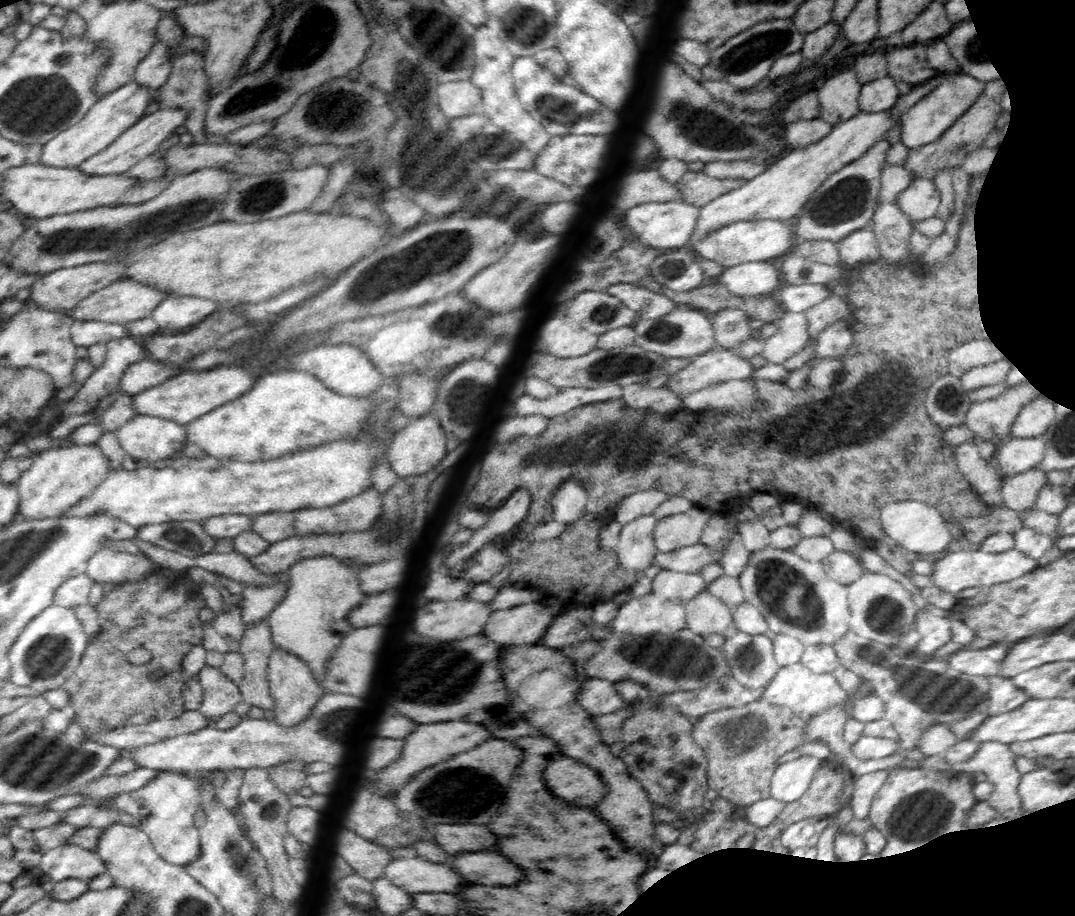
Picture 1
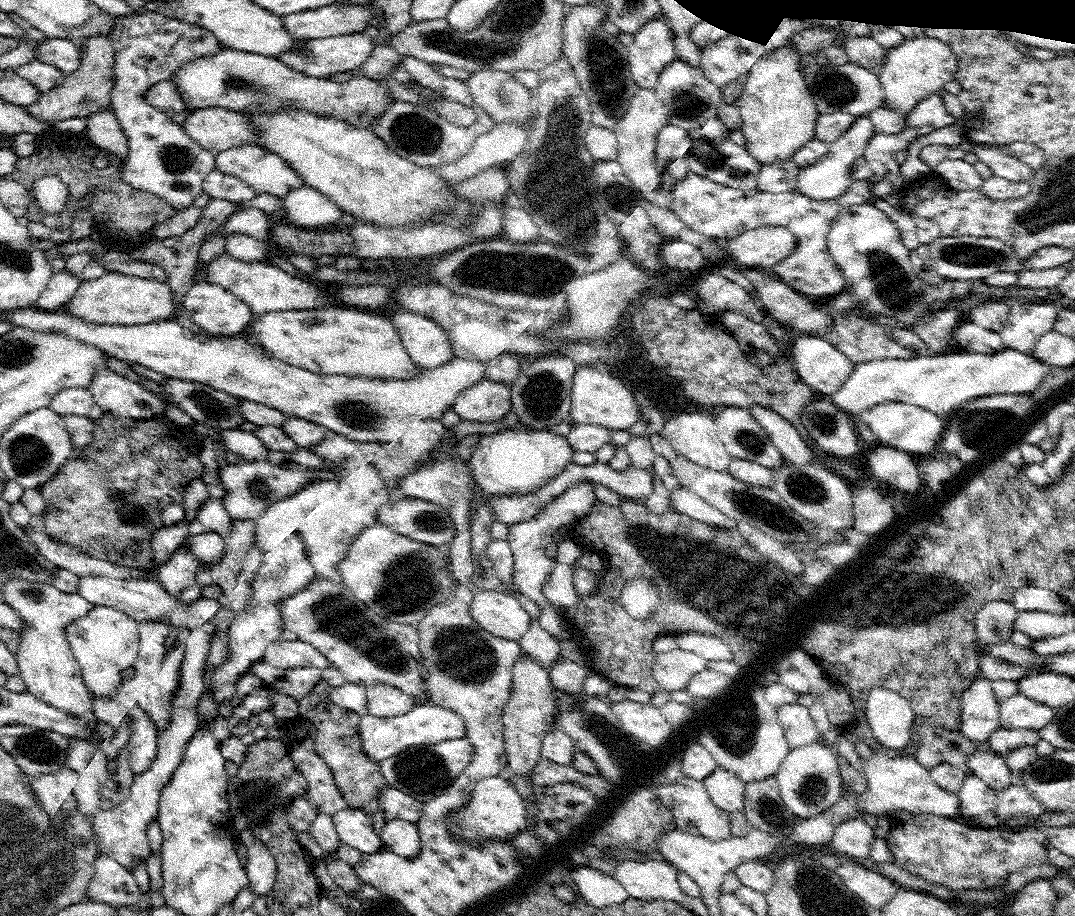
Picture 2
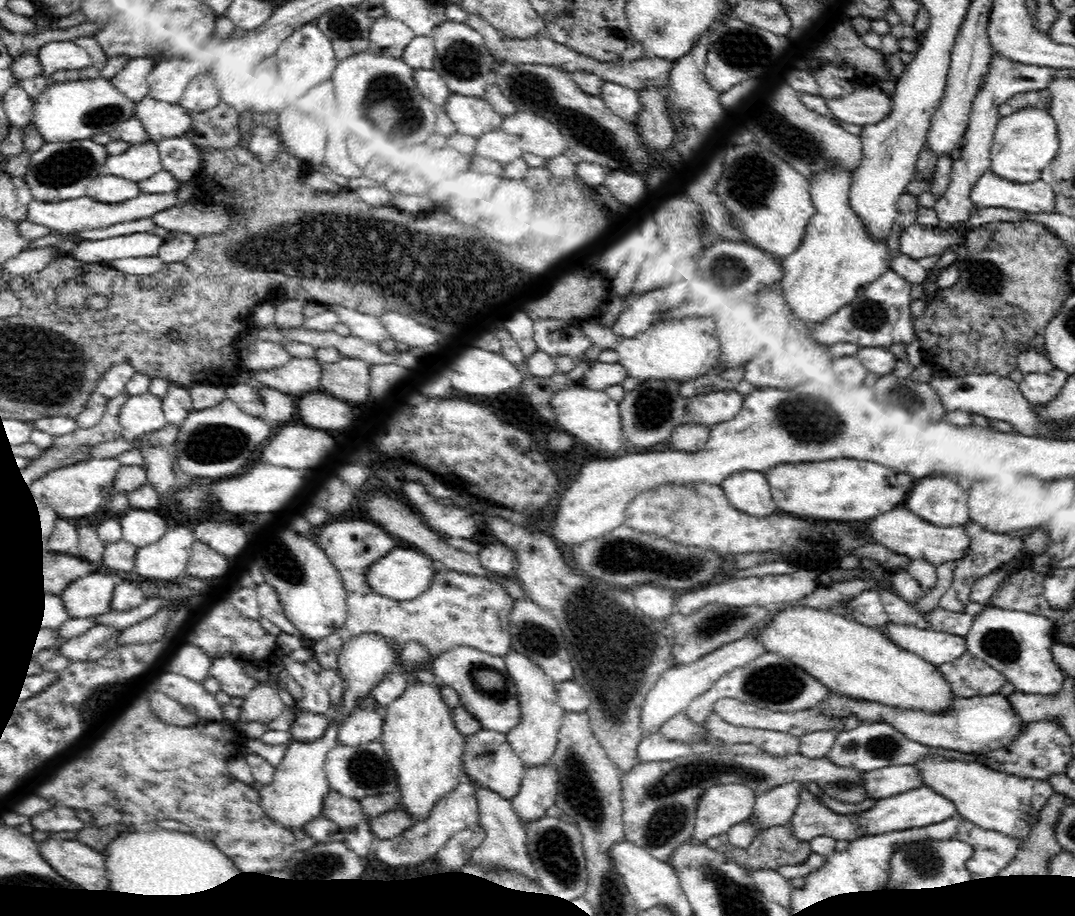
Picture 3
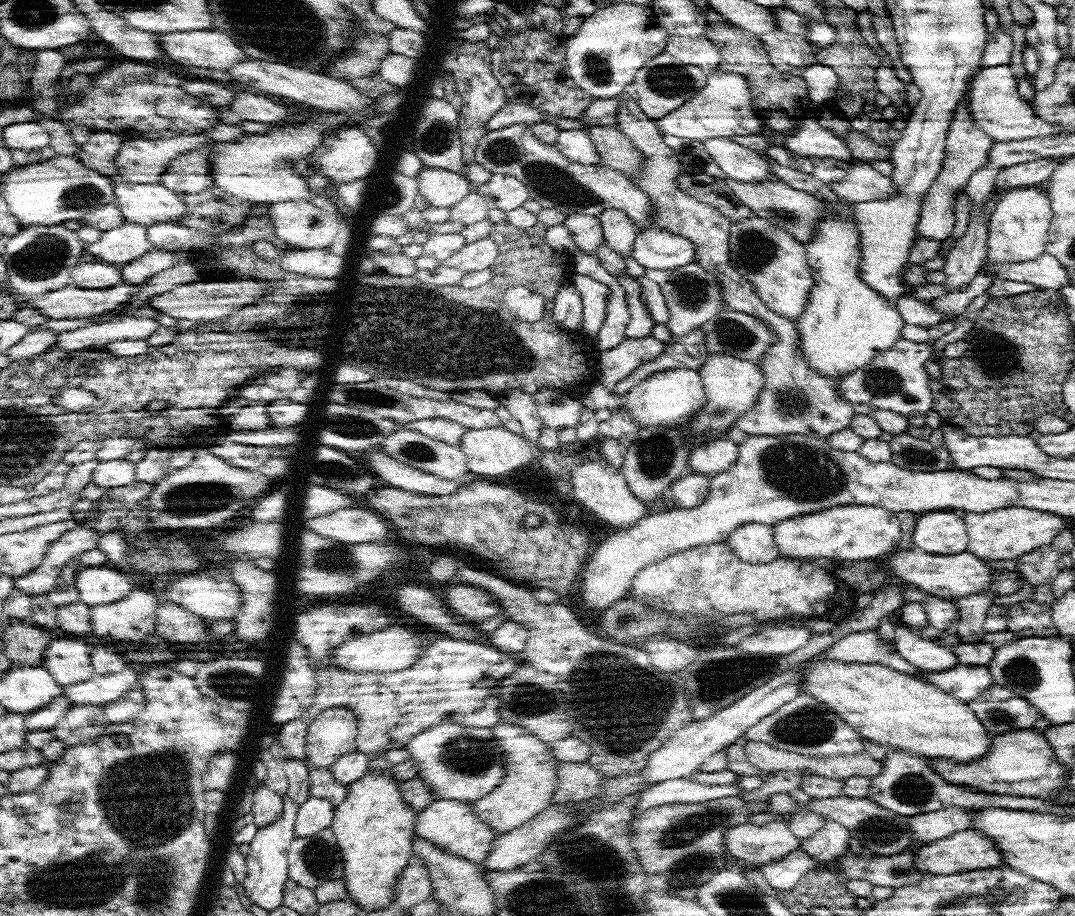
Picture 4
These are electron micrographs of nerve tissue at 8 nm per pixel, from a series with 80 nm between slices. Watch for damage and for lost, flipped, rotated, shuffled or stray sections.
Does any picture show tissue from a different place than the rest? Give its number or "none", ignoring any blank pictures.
none

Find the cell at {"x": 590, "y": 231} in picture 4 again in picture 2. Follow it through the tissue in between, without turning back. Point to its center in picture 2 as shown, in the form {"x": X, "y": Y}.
{"x": 568, "y": 676}

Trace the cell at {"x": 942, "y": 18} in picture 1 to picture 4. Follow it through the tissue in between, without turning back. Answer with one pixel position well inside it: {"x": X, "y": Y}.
{"x": 24, "y": 643}

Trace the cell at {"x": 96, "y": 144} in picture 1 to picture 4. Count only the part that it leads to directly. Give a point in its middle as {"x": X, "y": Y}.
{"x": 969, "y": 852}

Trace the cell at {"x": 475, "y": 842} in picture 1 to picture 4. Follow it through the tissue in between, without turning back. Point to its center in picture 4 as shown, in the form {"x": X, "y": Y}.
{"x": 701, "y": 52}

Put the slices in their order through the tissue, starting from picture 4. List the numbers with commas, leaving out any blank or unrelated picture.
4, 3, 2, 1

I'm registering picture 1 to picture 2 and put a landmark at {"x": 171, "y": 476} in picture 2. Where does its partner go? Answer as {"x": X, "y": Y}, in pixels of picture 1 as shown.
{"x": 181, "y": 619}

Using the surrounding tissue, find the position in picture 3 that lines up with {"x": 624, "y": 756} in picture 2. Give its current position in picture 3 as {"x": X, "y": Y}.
{"x": 546, "y": 98}

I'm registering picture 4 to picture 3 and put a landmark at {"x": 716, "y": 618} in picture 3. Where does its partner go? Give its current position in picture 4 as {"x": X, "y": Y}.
{"x": 733, "y": 670}

